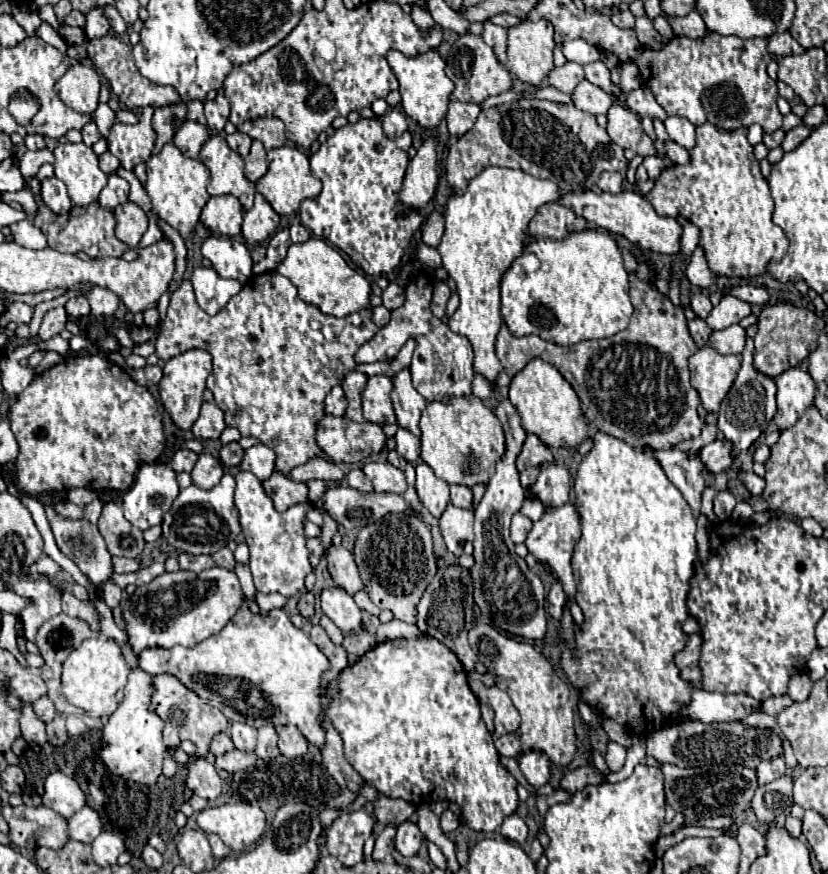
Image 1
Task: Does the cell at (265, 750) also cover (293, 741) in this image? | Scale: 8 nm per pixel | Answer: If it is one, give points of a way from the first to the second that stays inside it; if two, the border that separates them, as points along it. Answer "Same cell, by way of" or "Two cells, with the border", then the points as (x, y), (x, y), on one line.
Two cells, with the border (276, 727), (277, 734), (279, 737), (278, 747), (281, 756)

